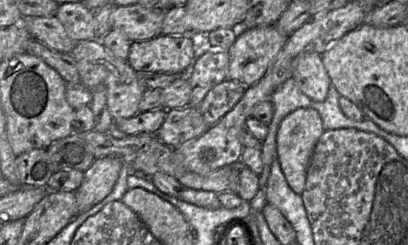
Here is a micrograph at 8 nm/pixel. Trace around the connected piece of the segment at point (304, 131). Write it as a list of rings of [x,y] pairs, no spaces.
[[[298,108],[287,114],[281,121],[277,135],[277,155],[281,169],[291,189],[301,195],[307,180],[307,169],[319,138],[324,133],[320,114],[313,108]]]

